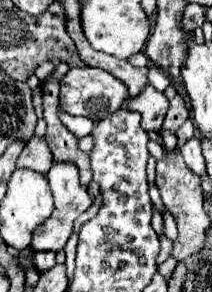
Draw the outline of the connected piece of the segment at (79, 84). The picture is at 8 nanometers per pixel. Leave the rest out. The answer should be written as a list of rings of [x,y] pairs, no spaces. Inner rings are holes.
[[[74,67],[70,69],[64,79],[60,81],[60,107],[70,115],[82,115],[92,119],[94,123],[102,121],[110,113],[118,111],[122,103],[128,99],[128,89],[124,83],[120,83],[110,73],[96,69],[96,67]]]

